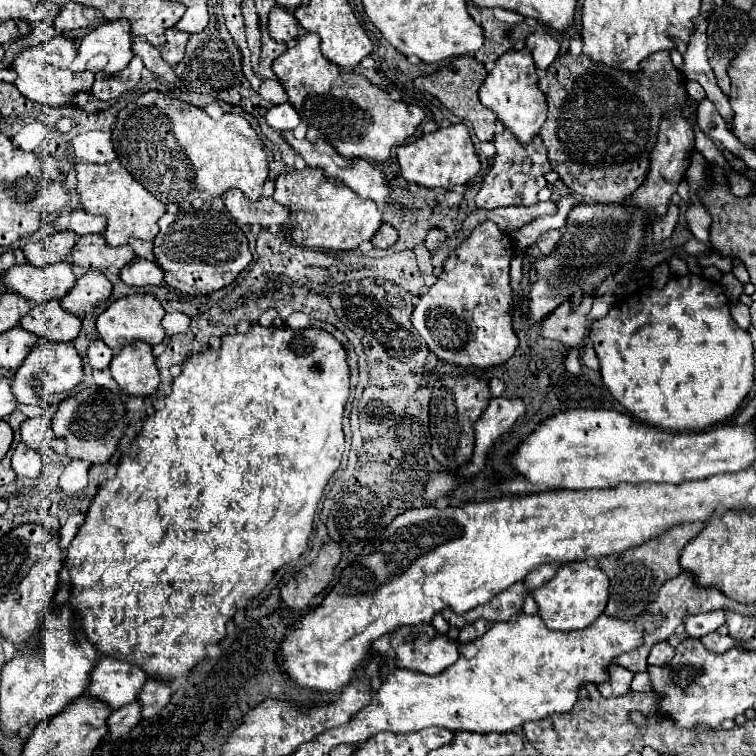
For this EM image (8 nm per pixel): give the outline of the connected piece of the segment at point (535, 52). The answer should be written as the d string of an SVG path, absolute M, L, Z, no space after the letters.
M545 31L531 33L525 43L527 43L527 49L531 51L533 61L539 69L547 69L559 53L559 43Z

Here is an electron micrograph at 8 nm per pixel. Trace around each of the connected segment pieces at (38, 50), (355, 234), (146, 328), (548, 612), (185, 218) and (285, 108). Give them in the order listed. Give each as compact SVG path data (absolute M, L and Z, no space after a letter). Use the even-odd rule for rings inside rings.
M61 35L53 37L45 43L39 43L35 47L27 47L27 49L19 51L13 57L13 65L11 65L17 73L17 79L15 79L17 89L27 99L49 105L49 107L69 105L77 93L91 91L91 85L93 85L93 73L89 73L89 71L75 73L69 69L69 63L73 61L73 57L75 57L73 41L67 37L61 37Z
M305 167L303 171L291 171L275 179L273 199L291 209L289 227L297 245L311 249L355 249L359 243L369 241L375 247L391 247L397 241L397 229L381 221L381 209L375 201L359 199L345 183L327 177L321 169ZM379 229L379 231L377 231ZM377 231L377 233L375 233Z
M135 293L135 295L127 295L121 297L117 301L113 301L99 317L97 317L97 331L101 335L101 339L117 353L121 351L125 345L129 345L131 341L145 341L149 345L157 345L161 343L161 339L165 337L163 329L161 329L161 319L165 315L165 309L161 307L159 299L155 295L149 293Z
M583 561L583 563L561 565L557 569L557 575L531 595L539 607L537 615L545 621L549 629L571 631L589 627L603 613L607 605L607 589L609 589L607 575L595 563Z
M195 209L165 213L159 219L161 231L153 239L155 259L165 271L165 283L181 293L209 295L233 283L235 277L251 263L249 241L241 227L223 211Z
M281 103L281 105L271 107L271 109L267 111L265 119L267 119L267 125L273 127L273 129L277 129L277 131L291 131L291 129L295 129L295 127L299 125L299 121L301 121L291 103Z

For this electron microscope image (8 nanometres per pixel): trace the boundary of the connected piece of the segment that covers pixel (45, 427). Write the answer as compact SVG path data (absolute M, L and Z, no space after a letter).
M41 415L41 417L33 417L33 419L27 419L21 423L21 437L23 437L23 443L31 449L39 449L39 445L47 439L53 437L51 433L51 419L47 415Z

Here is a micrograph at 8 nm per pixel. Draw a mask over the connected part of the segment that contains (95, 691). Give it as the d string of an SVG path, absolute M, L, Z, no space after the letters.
M103 653L85 693L107 703L111 709L119 709L137 699L145 681L147 673L143 667Z

